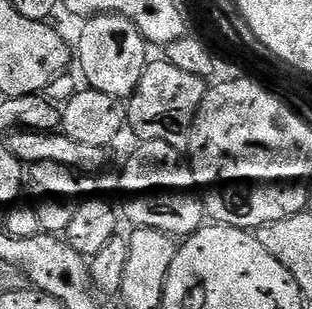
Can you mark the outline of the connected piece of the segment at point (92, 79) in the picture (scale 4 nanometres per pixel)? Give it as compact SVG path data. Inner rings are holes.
M121 16L88 18L85 22L82 42L74 48L78 64L80 60L79 75L83 83L102 94L110 94L110 98L123 101L127 101L134 94L138 82L142 82L142 74L150 62L148 51L150 45L138 30L138 26L134 26L134 22Z

